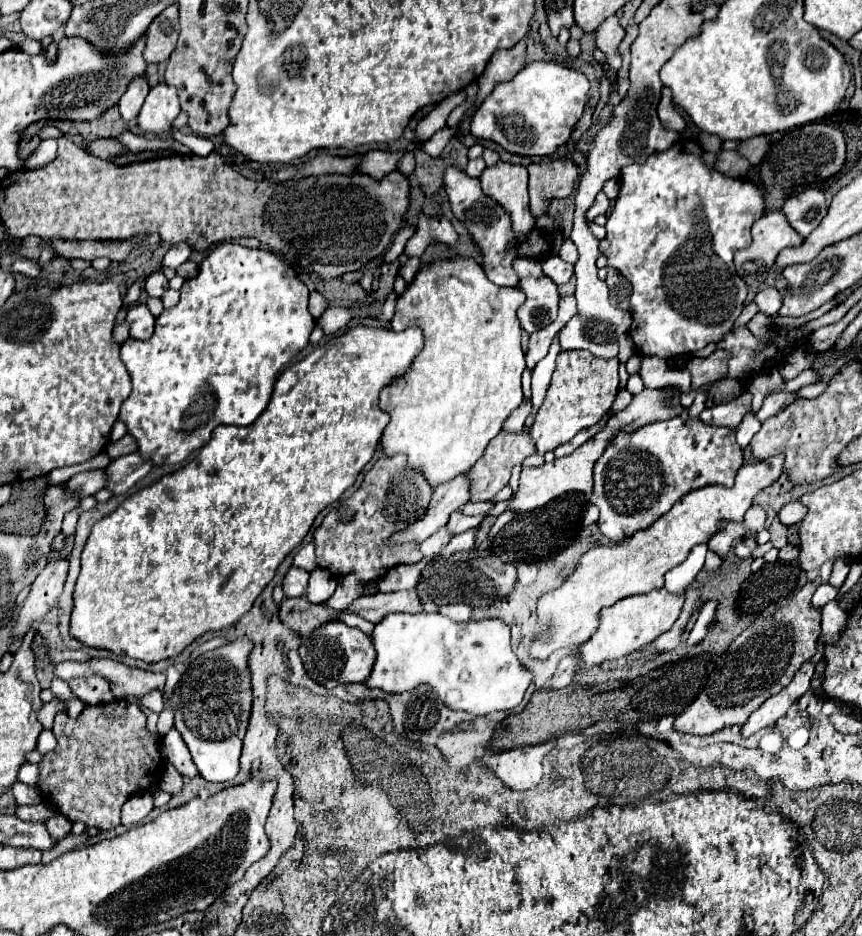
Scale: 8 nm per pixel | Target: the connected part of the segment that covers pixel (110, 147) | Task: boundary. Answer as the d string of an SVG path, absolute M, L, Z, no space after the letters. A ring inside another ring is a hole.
M97 139L93 143L89 143L89 153L101 159L113 159L115 155L123 153L123 147L115 141L115 139Z

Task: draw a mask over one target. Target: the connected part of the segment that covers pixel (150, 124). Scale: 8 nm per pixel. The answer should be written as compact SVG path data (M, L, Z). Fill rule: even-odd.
M165 83L153 87L137 115L137 127L141 133L161 135L171 131L175 117L179 115L181 105L177 91Z

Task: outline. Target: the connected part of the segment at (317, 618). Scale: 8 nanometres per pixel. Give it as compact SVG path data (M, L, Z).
M297 597L297 599L283 599L279 607L279 619L295 635L307 637L319 625L325 625L333 619L337 621L337 611L331 609L329 605L311 605L307 597Z

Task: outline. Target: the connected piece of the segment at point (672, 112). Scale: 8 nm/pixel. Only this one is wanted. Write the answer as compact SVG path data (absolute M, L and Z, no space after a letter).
M663 87L663 93L661 93L661 101L657 105L657 115L659 115L659 121L665 129L669 131L675 131L675 133L681 133L685 129L685 119L681 117L681 113L677 111L677 107L673 105L671 101L671 91L667 87Z

